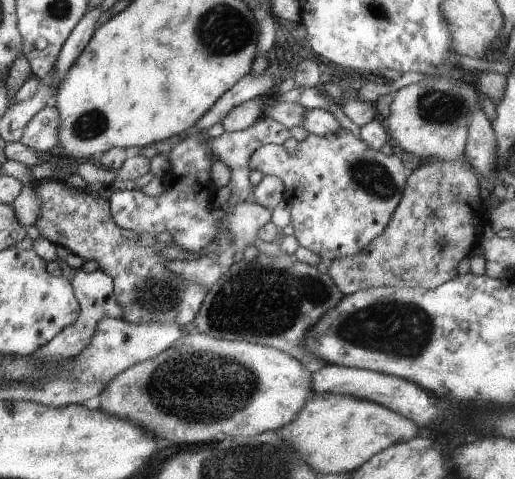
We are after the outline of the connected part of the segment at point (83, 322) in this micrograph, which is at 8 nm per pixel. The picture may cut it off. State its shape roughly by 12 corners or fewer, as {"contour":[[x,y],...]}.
{"contour":[[102,267],[71,280],[81,314],[32,354],[36,361],[74,358],[98,323],[122,319],[114,279]]}

